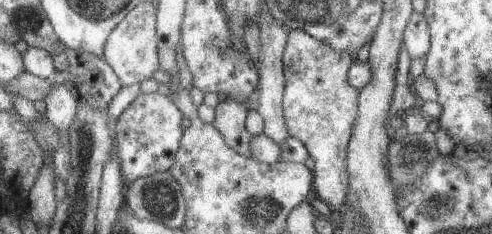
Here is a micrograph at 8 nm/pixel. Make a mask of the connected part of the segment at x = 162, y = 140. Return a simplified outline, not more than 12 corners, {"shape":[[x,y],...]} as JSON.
{"shape":[[139,93],[116,121],[127,183],[176,164],[186,114]]}

